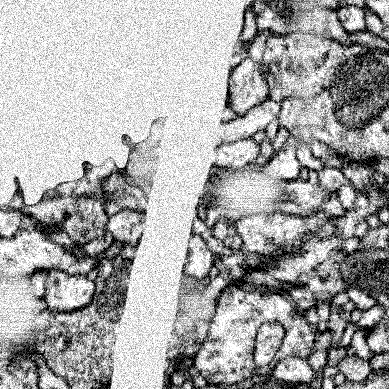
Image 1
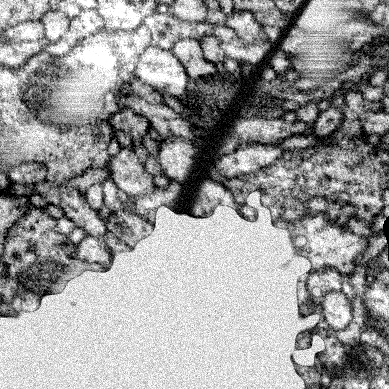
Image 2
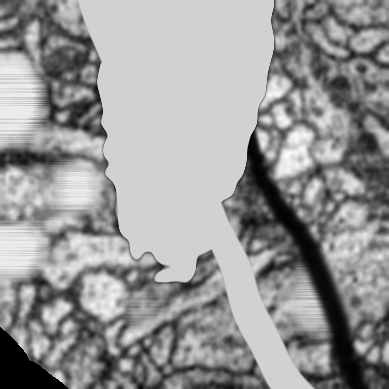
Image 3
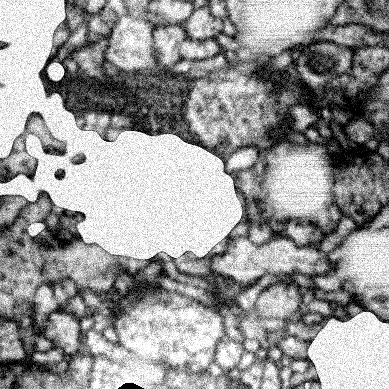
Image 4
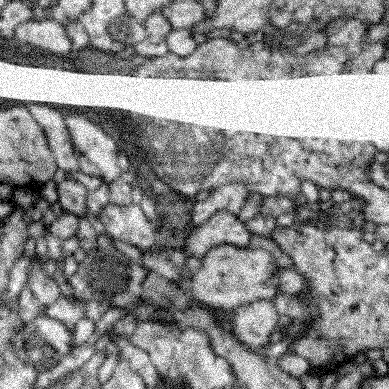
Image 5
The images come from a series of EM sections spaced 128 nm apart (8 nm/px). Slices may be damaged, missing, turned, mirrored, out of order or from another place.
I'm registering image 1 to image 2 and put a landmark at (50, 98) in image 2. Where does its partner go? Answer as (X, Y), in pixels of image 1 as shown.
(364, 91)

